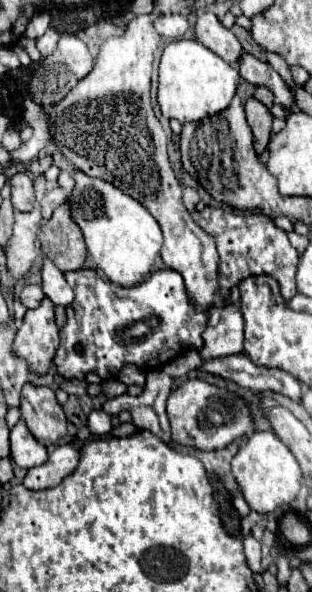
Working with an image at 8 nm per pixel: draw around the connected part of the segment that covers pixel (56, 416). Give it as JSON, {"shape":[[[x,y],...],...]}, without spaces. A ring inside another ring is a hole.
{"shape":[[[25,383],[21,389],[21,415],[41,445],[57,443],[67,433],[67,419],[51,387]]]}

